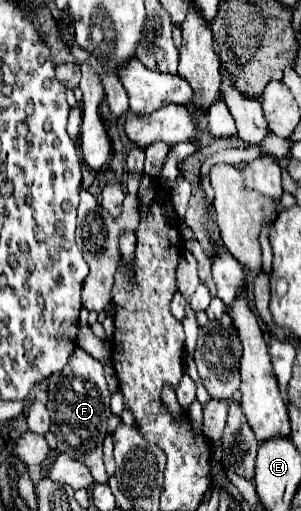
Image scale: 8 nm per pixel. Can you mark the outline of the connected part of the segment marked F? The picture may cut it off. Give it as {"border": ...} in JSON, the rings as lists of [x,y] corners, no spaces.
{"border":[[[77,347],[67,367],[61,373],[51,375],[47,393],[49,393],[47,409],[51,413],[51,433],[57,439],[57,449],[61,453],[67,453],[71,459],[85,463],[91,469],[95,481],[107,485],[109,475],[103,467],[103,439],[107,421],[111,417],[109,409],[111,393],[103,377],[103,365],[89,353],[85,353],[81,347]]]}

